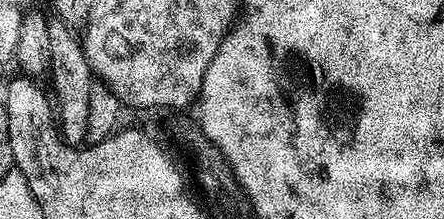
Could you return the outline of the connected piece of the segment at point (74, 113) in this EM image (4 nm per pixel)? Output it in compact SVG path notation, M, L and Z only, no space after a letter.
M51 17L47 28L48 56L50 58L48 75L50 74L50 82L54 85L52 98L56 103L56 122L67 144L77 147L81 143L79 141L86 138L86 124L90 115L90 91L92 89L90 65L86 59L86 53L82 50L79 35L71 27L67 26L61 18Z

